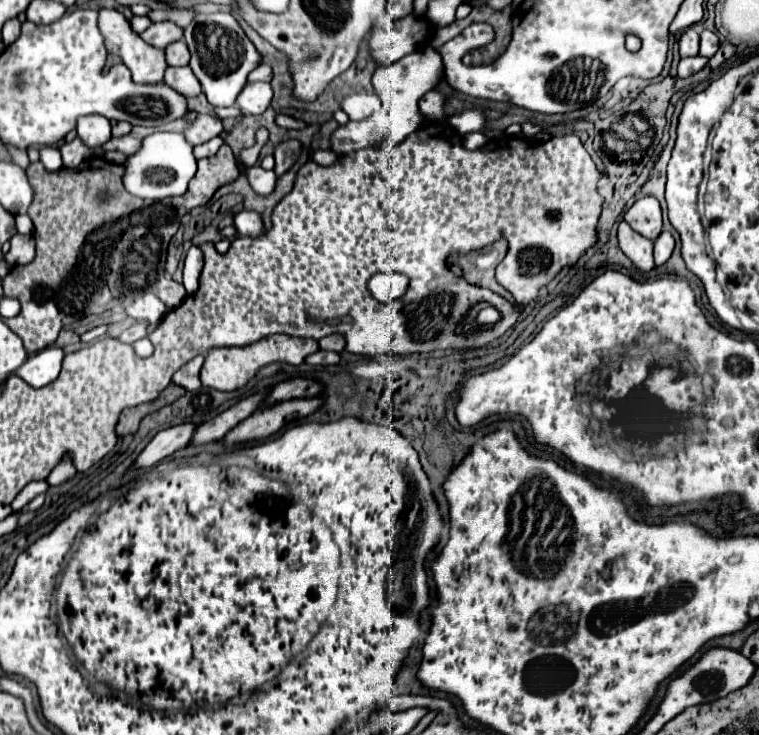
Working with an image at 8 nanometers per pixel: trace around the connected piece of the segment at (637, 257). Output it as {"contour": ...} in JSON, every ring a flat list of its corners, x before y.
{"contour":[[624,220,618,226,618,242,620,242,620,250,632,260,632,264,638,270,650,272,654,268,652,242,648,238,640,236,638,232,634,232]]}

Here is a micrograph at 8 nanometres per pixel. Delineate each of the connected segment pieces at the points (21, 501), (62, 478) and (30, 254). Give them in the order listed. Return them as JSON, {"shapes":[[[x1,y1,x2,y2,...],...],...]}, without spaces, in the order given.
{"shapes":[[[40,480,40,482,30,482,30,484,18,494,18,498,14,500,14,504,10,504,12,510,14,510,14,512,20,512,28,502,32,502,38,494,44,494,46,490,48,490,48,484,46,484,44,480]],[[64,460,62,464,58,464,58,466,52,470,52,474,50,474,50,478,48,478,48,484,50,484,50,486,60,486,60,484,68,482,68,480,74,478,74,476,76,476,76,468,72,466,70,460]],[[16,234,10,240,12,248,6,254,8,264,16,266,16,264,30,264,30,260,34,260,34,238,32,236,22,236]]]}

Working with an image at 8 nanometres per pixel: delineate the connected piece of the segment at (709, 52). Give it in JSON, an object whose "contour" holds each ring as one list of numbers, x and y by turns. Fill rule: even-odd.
{"contour":[[704,30,700,34,700,56,706,56,706,58,712,58,720,48,720,40,714,32,710,30]]}

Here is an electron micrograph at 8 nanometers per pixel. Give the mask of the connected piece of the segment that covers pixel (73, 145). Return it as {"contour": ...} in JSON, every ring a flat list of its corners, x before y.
{"contour":[[76,138,72,140,70,144,62,144,60,146,60,152,62,152,62,162,66,168,77,168,78,164,86,158,86,156,92,156,88,152,88,148]]}

